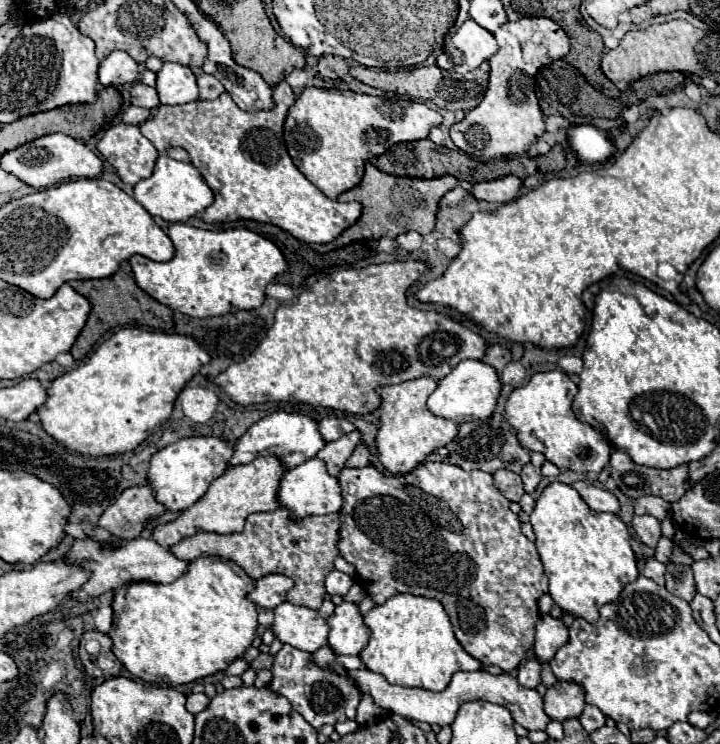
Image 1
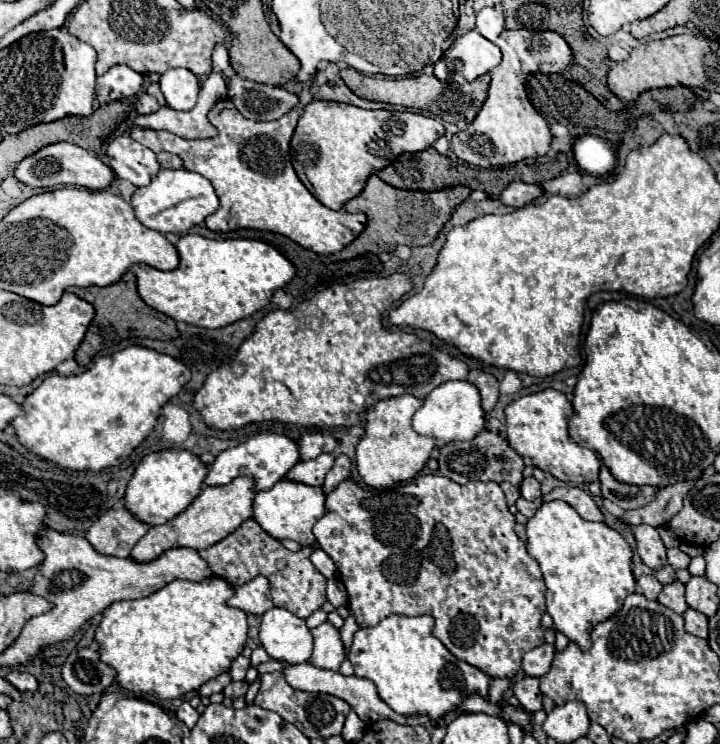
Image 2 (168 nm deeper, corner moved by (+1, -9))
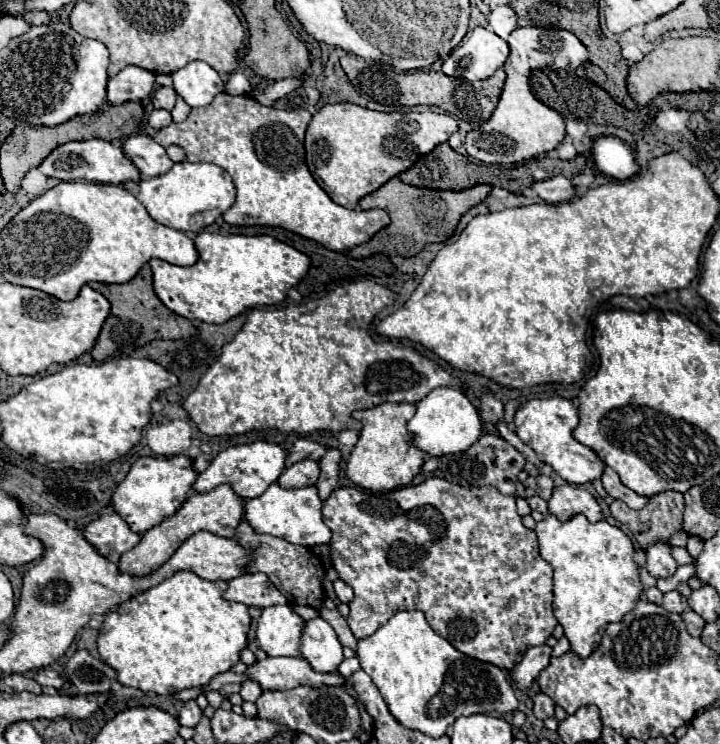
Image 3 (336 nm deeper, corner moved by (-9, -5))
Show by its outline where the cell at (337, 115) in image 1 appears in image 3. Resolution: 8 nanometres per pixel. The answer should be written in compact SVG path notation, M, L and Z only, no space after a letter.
M354 103L324 105L306 129L306 163L308 167L312 163L314 177L334 203L356 209L364 195L412 167L420 155L446 143L456 129L456 119L446 113L380 113Z

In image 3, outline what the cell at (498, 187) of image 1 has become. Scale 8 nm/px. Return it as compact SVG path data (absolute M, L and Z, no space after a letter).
M556 175L552 179L536 181L532 185L532 189L546 203L564 203L564 201L574 197L574 187L572 187L570 179L566 179L564 175Z

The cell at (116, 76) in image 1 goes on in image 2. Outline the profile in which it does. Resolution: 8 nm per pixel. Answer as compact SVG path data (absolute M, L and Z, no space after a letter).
M116 65L116 67L108 69L108 73L98 77L96 99L100 101L100 105L104 105L104 103L118 101L118 99L134 97L136 93L140 93L142 81L144 81L144 77L140 73L132 71L130 67Z

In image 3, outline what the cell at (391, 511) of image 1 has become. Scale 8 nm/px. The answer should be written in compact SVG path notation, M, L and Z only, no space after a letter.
M428 477L420 485L410 485L410 487L400 487L394 491L366 491L358 487L338 487L332 491L332 495L324 501L324 523L332 531L330 539L330 555L332 555L332 565L338 571L340 579L346 581L354 589L354 599L350 603L350 615L348 615L348 625L354 633L356 639L364 639L372 635L378 627L382 627L394 613L398 611L412 611L420 609L426 613L426 619L438 635L442 635L446 641L450 641L458 651L470 655L472 659L492 663L504 671L510 671L520 655L524 655L530 647L544 645L546 639L552 635L556 627L556 617L552 615L552 573L554 569L546 559L538 555L538 543L534 531L526 529L522 525L522 517L516 511L516 497L514 495L502 495L496 487L484 485L484 487L458 487L456 483L450 483L442 477Z

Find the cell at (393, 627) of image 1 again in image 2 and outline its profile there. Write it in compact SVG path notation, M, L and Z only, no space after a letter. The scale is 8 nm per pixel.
M388 615L376 627L356 631L348 661L352 663L356 677L370 679L376 685L380 699L392 711L406 717L428 715L436 721L444 713L460 707L466 697L474 693L488 697L490 677L478 667L456 659L432 635L432 627L434 619L430 615Z

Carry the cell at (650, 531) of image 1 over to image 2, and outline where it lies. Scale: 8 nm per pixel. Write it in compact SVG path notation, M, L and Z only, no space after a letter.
M638 525L632 529L636 543L638 543L638 555L644 565L658 571L666 565L666 547L658 535L658 531L650 525Z

